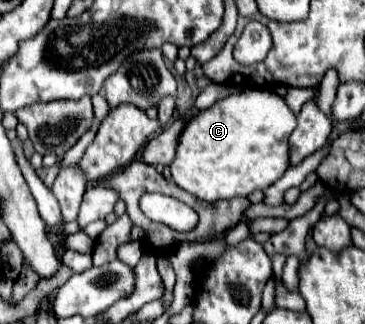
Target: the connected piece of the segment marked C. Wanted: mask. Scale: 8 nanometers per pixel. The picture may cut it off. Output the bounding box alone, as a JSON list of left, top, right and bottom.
[171,89,297,203]

